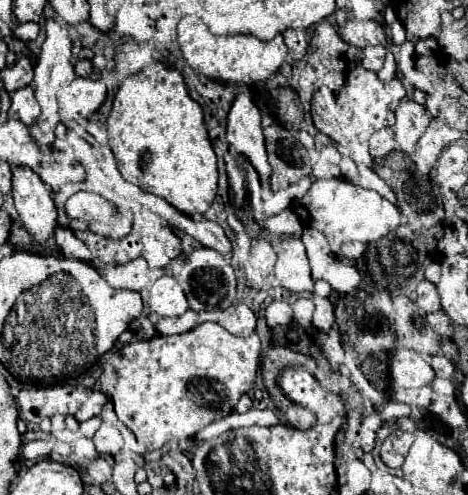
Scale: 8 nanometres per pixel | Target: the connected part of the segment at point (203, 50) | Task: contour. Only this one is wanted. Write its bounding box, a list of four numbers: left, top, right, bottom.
[178,16,286,82]

